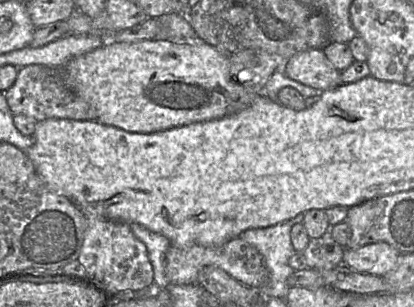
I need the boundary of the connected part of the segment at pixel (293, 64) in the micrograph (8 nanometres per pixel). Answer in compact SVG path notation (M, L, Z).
M309 49L284 62L282 71L289 78L319 92L342 84L341 72L326 57L323 49Z

